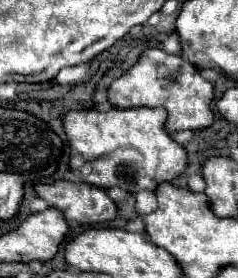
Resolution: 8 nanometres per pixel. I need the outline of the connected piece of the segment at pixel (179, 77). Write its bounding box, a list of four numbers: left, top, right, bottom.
[109,48,215,134]

